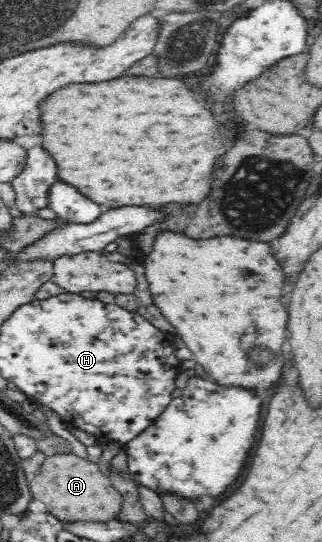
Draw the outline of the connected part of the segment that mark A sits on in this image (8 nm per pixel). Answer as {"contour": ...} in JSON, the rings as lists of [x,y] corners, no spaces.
{"contour":[[[73,453],[46,457],[28,488],[32,497],[43,501],[47,511],[63,522],[106,523],[122,513],[122,494],[98,468],[98,463]]]}

